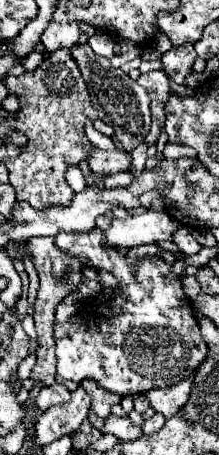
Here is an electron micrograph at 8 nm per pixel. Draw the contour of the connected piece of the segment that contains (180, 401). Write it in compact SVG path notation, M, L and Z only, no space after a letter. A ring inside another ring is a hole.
M190 375L190 379L174 385L174 387L162 387L162 389L150 389L146 391L146 397L150 399L150 405L154 407L154 411L162 413L166 419L174 417L184 403L190 397L190 389L192 389L192 381L194 375Z

